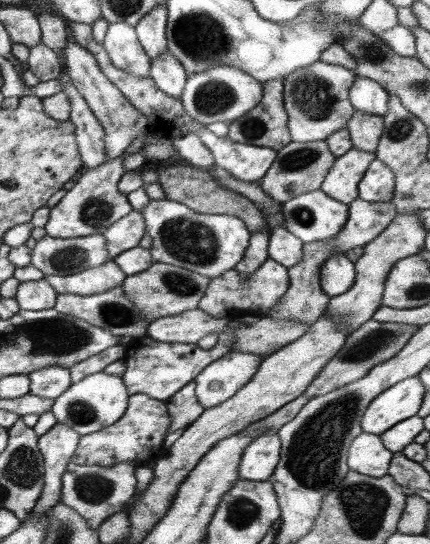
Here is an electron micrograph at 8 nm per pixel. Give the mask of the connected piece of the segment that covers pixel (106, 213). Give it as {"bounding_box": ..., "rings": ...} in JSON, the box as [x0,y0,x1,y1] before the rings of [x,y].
{"bounding_box":[45,139,148,239],"rings":[[[135,139],[125,151],[115,159],[103,162],[95,169],[82,170],[78,174],[75,185],[61,198],[61,201],[50,209],[50,216],[45,224],[45,231],[51,237],[61,239],[79,238],[84,235],[103,234],[118,219],[131,213],[128,197],[119,191],[118,183],[126,169],[123,158],[129,153],[139,152],[148,139]]]}

